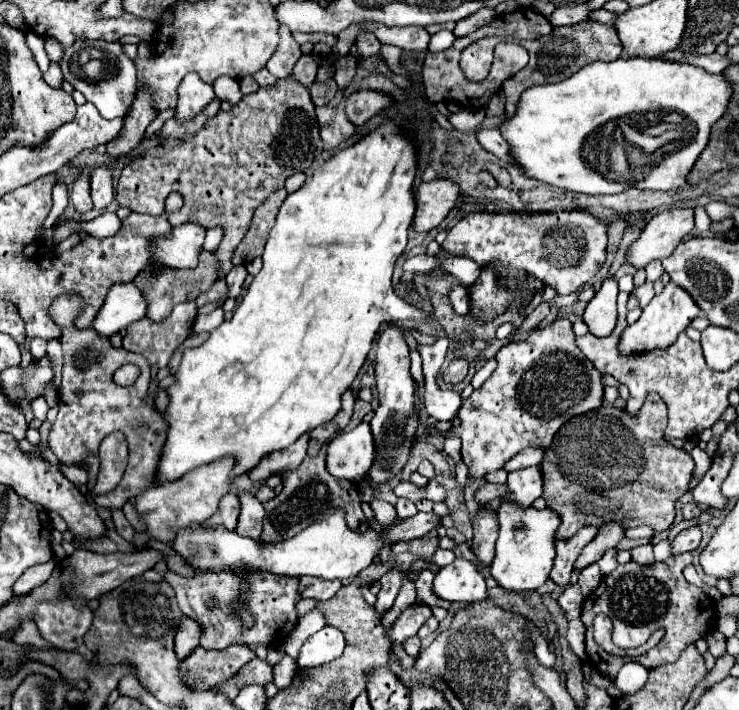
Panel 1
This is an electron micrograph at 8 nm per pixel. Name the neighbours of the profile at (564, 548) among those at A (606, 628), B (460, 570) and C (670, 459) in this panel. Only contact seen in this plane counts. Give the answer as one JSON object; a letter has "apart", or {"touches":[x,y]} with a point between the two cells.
{"A":"apart","B":"apart","C":{"touches":[577,532]}}

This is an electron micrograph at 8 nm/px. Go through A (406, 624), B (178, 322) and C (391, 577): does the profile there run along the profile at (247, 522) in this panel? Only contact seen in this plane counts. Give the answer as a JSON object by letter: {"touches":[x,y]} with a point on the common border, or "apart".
{"A":"apart","B":"apart","C":"apart"}

